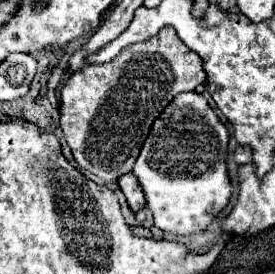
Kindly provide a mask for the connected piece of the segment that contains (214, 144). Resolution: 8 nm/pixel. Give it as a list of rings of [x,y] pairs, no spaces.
[[[197,91],[177,95],[163,109],[163,115],[155,119],[135,161],[133,173],[145,191],[147,207],[153,211],[153,221],[159,229],[179,237],[199,233],[227,205],[231,197],[225,165],[227,141],[227,127]]]

